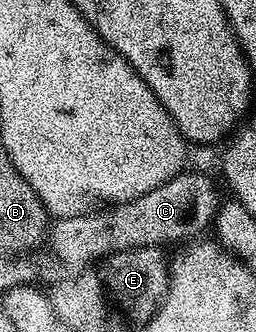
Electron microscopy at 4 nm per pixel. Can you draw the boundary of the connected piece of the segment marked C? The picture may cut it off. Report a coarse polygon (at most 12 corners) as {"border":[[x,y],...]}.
{"border":[[188,169],[47,232],[62,266],[191,240],[215,220],[211,177]]}

